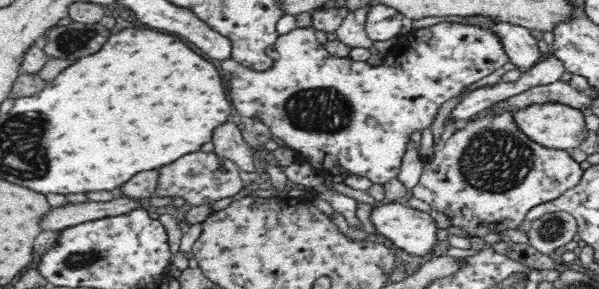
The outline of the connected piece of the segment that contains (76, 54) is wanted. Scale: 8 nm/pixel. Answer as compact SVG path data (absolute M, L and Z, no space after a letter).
M72 22L55 25L47 31L47 43L43 50L51 59L78 60L97 53L116 29L107 29L103 23L86 24Z

